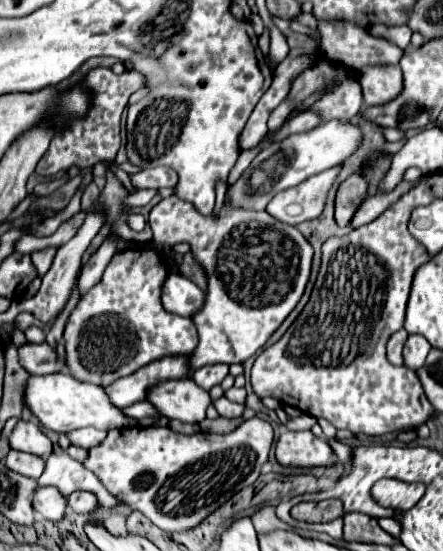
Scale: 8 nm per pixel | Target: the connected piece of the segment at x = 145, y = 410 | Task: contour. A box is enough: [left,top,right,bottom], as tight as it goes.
[122,400,158,420]

